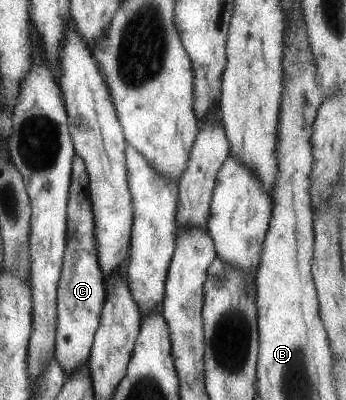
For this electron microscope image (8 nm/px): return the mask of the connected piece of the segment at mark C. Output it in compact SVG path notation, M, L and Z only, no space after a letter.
M77 155L73 156L71 181L67 189L65 251L56 289L54 335L54 356L65 377L71 375L79 365L88 365L87 357L105 297L103 273L95 257L95 225L88 200L88 181L83 160Z

